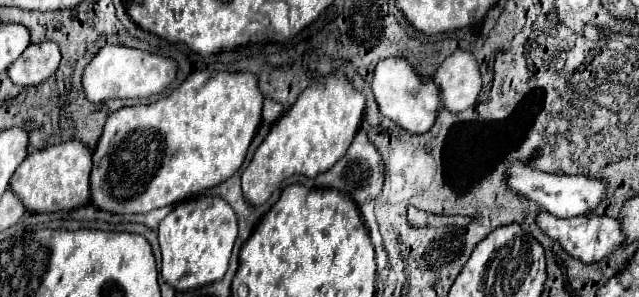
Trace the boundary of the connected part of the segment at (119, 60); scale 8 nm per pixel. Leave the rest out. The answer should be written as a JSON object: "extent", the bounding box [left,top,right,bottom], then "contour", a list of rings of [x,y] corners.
{"extent":[82,46,178,102],"contour":[[[104,46],[86,66],[82,86],[90,102],[104,102],[110,98],[148,98],[166,90],[176,80],[176,72],[178,66],[172,58],[126,46]]]}

